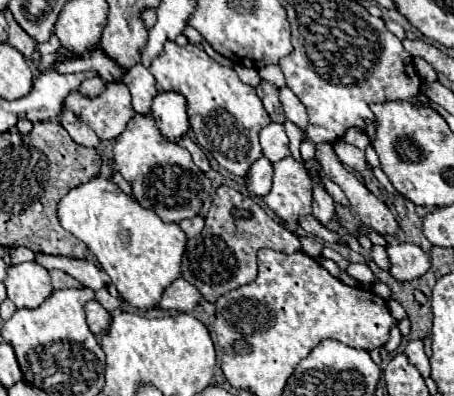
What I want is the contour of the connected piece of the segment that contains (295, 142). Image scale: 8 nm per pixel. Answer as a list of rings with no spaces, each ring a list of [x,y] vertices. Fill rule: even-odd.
[[[285,121],[283,127],[285,127],[287,137],[289,137],[289,141],[291,141],[291,145],[289,145],[289,147],[291,147],[291,157],[293,157],[293,159],[301,159],[301,155],[299,155],[299,145],[301,145],[301,141],[303,141],[301,129],[299,129],[297,125],[293,125],[291,121]]]

